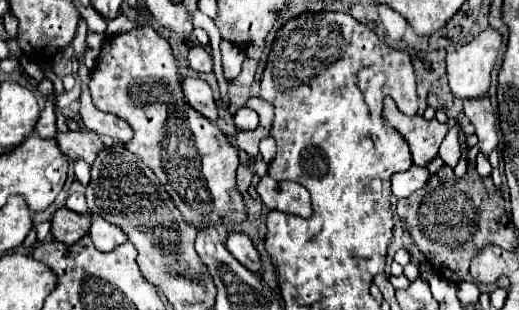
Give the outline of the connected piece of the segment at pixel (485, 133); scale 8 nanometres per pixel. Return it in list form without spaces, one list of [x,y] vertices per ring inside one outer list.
[[[488,96],[480,100],[464,100],[464,114],[474,124],[476,136],[478,136],[478,148],[484,156],[488,156],[496,144],[498,144],[498,132],[496,132],[496,118],[492,114],[492,106]]]

